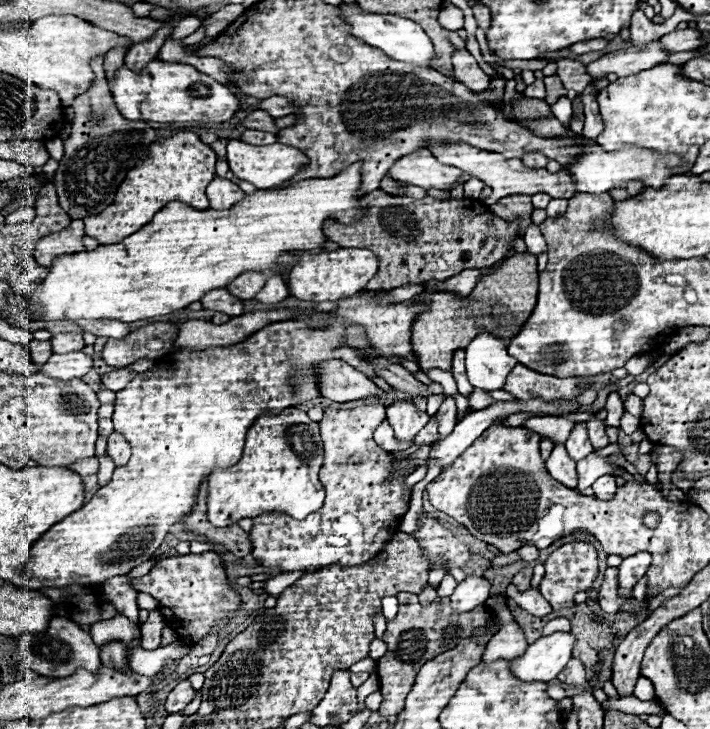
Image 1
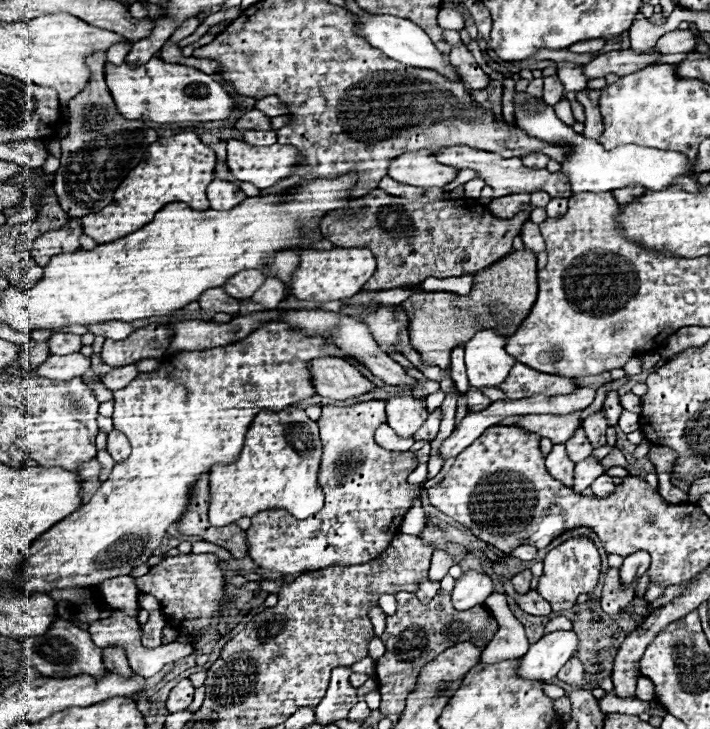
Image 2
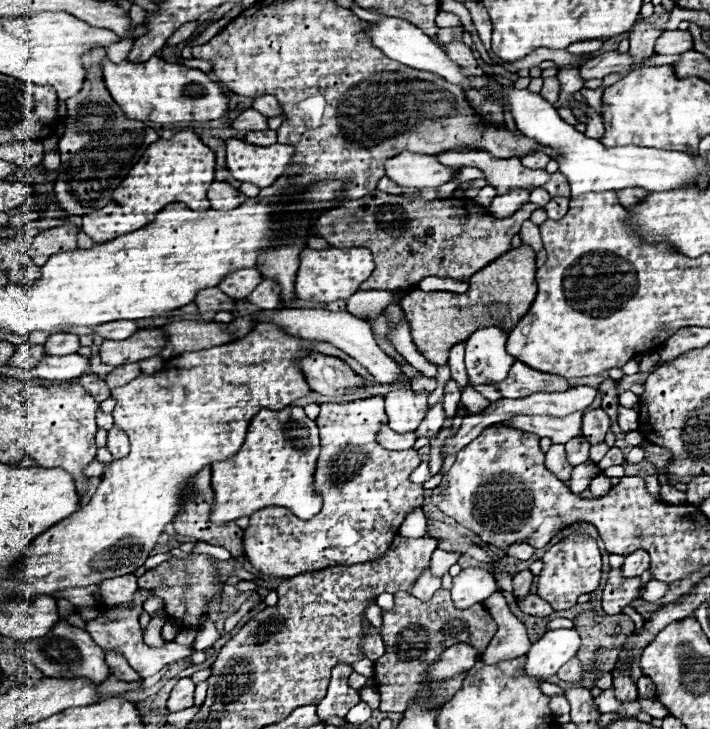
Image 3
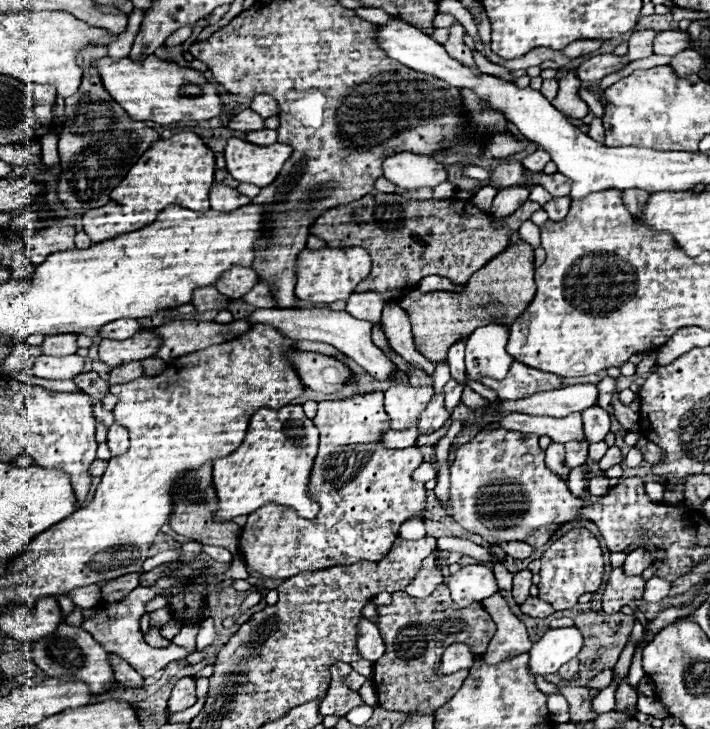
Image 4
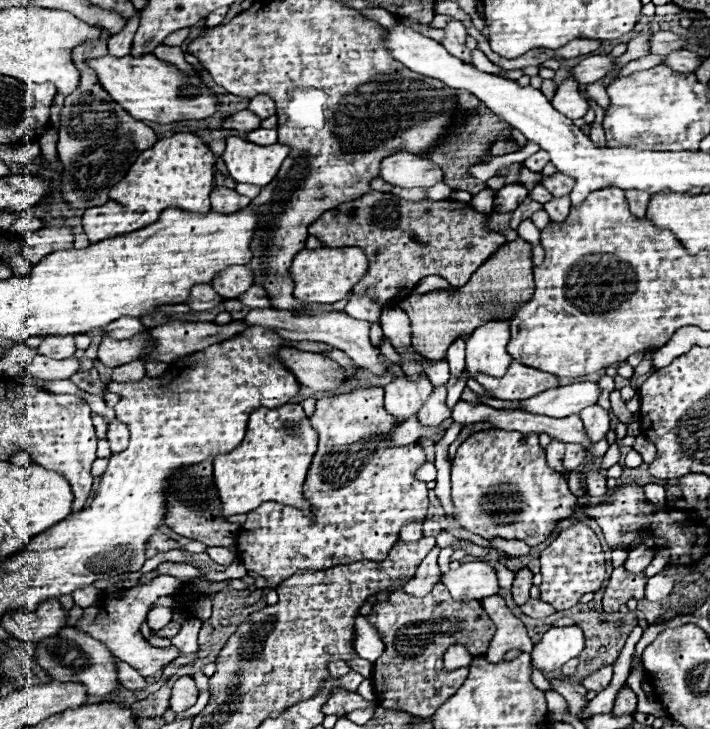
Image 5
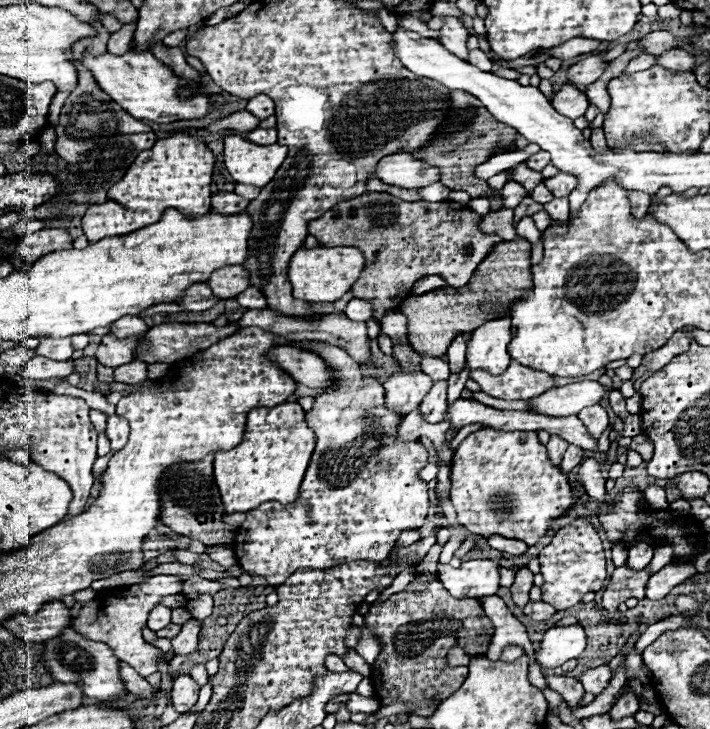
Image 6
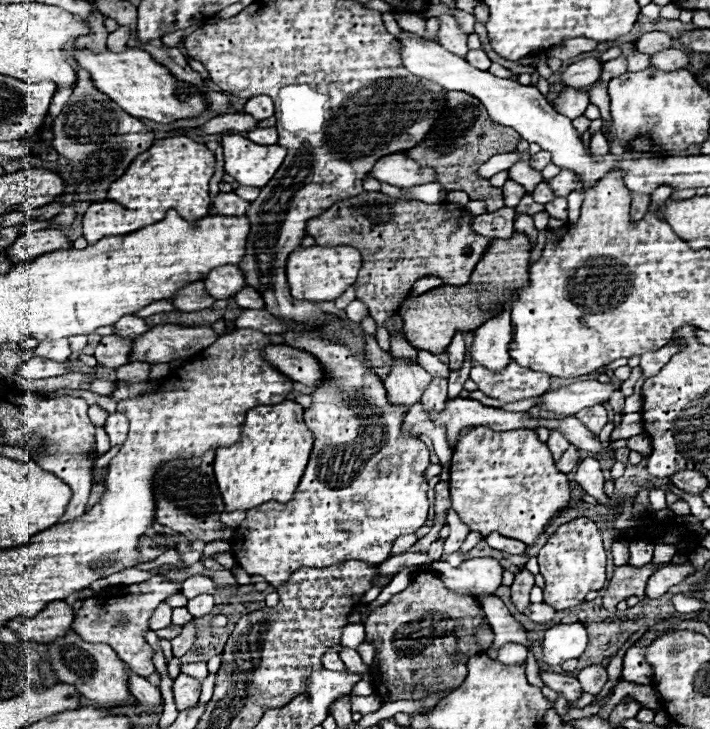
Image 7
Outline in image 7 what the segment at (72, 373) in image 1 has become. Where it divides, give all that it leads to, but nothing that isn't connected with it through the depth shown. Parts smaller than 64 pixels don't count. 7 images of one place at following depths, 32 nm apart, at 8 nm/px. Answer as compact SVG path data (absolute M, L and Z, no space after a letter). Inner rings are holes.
M32 356L26 360L26 364L20 366L20 376L30 378L30 380L42 380L42 378L52 378L52 376L62 376L68 374L70 370L66 364L54 364L50 360L38 360L38 356Z

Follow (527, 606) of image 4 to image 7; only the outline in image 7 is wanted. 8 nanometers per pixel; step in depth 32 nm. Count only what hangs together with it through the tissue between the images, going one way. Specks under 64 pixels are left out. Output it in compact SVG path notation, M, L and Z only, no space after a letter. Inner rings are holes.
M540 602L540 604L528 604L524 614L526 614L530 620L534 620L534 622L546 624L546 622L550 622L550 620L554 618L554 612L556 612L554 608L550 608L548 604Z

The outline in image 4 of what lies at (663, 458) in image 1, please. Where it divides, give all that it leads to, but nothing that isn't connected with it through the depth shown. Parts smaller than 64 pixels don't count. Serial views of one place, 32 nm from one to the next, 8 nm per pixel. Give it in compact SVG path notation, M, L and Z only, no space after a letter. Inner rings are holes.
M640 438L640 440L638 440L638 444L636 444L636 448L640 448L640 450L642 450L644 460L646 460L646 462L650 462L650 464L658 464L658 462L662 462L662 458L664 458L664 452L662 452L656 444L648 442L646 438Z

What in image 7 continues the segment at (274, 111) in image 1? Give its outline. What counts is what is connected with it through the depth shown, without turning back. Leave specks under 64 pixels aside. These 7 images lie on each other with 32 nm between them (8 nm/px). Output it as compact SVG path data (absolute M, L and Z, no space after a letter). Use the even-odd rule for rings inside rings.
M260 94L260 96L254 96L254 98L250 98L250 100L246 102L244 112L252 114L256 120L266 120L266 118L274 116L274 104L272 104L270 96Z

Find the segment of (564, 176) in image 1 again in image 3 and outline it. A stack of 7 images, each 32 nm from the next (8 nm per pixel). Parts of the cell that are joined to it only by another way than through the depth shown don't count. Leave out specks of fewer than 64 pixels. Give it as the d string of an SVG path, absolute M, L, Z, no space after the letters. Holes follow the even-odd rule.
M450 148L438 154L440 164L450 166L450 168L478 168L484 172L486 182L496 190L496 194L500 196L502 192L510 192L510 190L534 190L534 188L544 188L552 198L554 196L570 196L570 184L566 180L566 176L562 176L560 172L548 174L546 170L530 170L524 168L520 164L520 158L498 158L498 156L490 156L484 150L474 150L470 152L470 148Z

